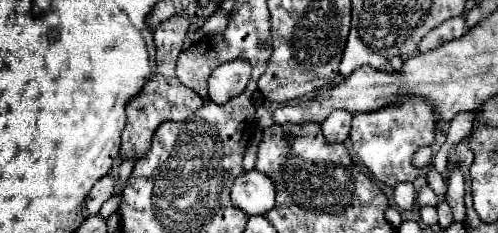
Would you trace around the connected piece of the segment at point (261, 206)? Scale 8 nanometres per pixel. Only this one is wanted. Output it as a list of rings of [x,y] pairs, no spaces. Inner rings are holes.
[[[247,171],[235,179],[231,187],[231,201],[247,215],[265,215],[275,207],[275,185],[267,175]]]

